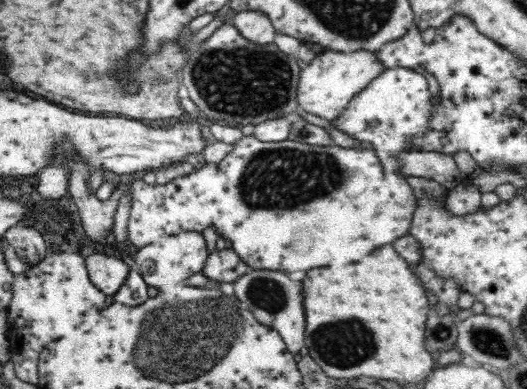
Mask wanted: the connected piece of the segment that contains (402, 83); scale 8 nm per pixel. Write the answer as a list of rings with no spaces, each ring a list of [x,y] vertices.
[[[398,67],[395,69],[385,69],[384,72],[378,74],[373,81],[368,82],[366,88],[362,88],[358,94],[354,94],[352,100],[346,110],[338,116],[338,118],[332,121],[332,125],[348,135],[357,148],[364,146],[366,143],[370,143],[370,148],[376,151],[378,159],[380,159],[380,165],[382,165],[383,172],[388,174],[402,175],[403,178],[408,178],[408,175],[404,173],[404,168],[399,161],[399,156],[402,153],[419,150],[419,148],[413,148],[411,140],[416,137],[423,137],[431,127],[431,118],[433,115],[433,104],[430,91],[428,91],[428,80],[419,72],[409,69]]]

